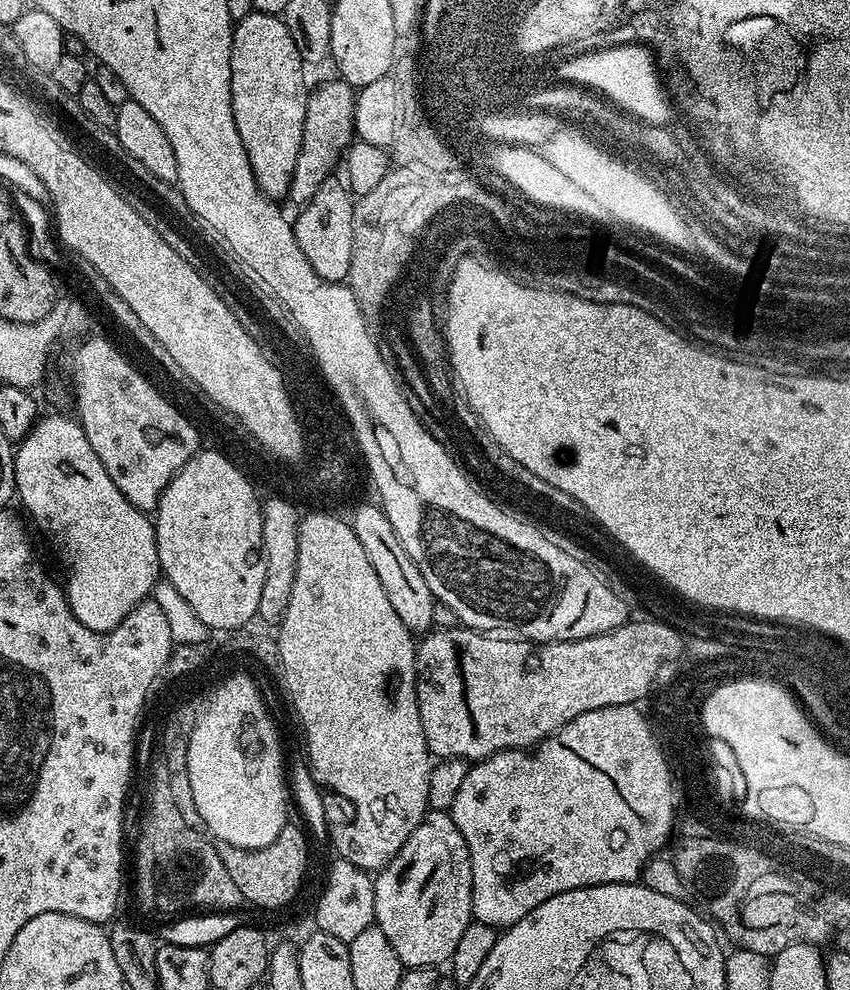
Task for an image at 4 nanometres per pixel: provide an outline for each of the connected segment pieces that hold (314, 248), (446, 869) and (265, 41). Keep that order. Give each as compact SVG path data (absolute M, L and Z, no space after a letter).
M330 175L327 176L319 187L316 188L316 192L314 194L314 198L308 200L307 204L303 205L299 212L300 214L294 218L295 222L295 240L298 242L299 249L302 250L303 254L305 254L307 261L310 262L310 266L315 268L316 276L323 278L326 281L334 281L336 283L341 283L345 281L348 276L349 266L350 266L350 258L353 256L353 206L354 200L351 195L351 192L347 189L347 185L337 176Z
M429 811L424 816L422 822L415 828L414 833L410 834L410 838L403 843L398 854L391 859L386 867L381 868L373 879L374 890L374 912L375 925L382 930L382 934L386 935L387 940L394 946L394 950L398 953L399 960L407 968L417 968L418 966L437 967L440 963L447 963L457 949L458 941L462 938L462 931L468 924L472 922L472 900L473 900L473 874L470 870L469 847L466 846L466 840L462 837L461 831L453 822L451 813L442 811Z
M254 10L249 16L235 21L230 54L230 94L234 126L238 126L238 138L242 138L242 146L246 146L246 158L250 158L250 166L254 170L258 186L265 196L277 202L288 196L294 162L298 162L298 150L302 150L302 130L306 122L306 102L310 91L309 85L304 85L304 71L306 65L299 56L298 46L280 16Z

